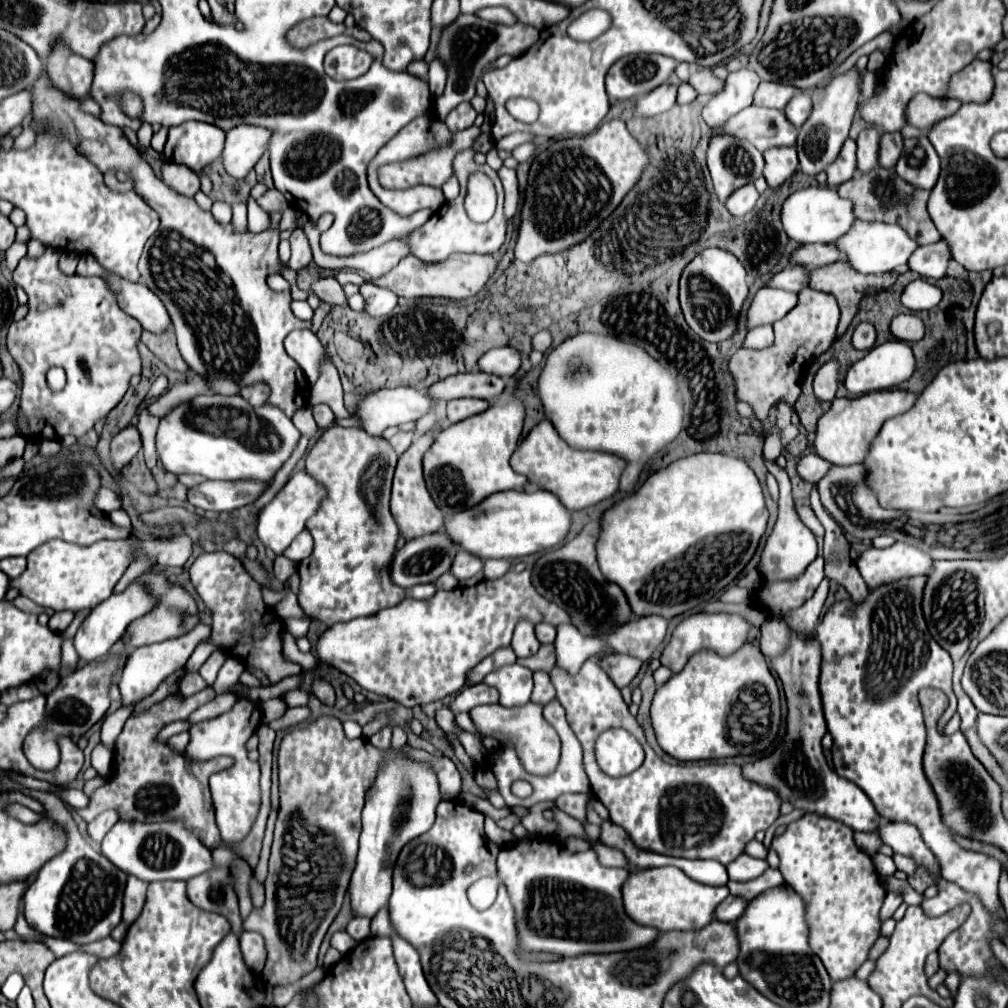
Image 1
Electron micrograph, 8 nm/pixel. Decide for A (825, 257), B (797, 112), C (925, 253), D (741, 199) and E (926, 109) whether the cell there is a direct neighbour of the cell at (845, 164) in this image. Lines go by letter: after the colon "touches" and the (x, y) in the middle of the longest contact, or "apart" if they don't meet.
A: apart
B: apart
C: apart
D: apart
E: apart

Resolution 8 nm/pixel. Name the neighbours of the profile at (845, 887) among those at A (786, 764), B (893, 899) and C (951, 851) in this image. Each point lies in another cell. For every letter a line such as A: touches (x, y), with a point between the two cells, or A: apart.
A: touches (832, 819)
B: touches (881, 907)
C: apart

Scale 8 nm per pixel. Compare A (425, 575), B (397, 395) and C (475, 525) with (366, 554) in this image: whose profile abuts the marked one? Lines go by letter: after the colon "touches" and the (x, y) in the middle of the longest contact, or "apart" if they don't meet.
A: touches (390, 576)
B: touches (371, 434)
C: apart

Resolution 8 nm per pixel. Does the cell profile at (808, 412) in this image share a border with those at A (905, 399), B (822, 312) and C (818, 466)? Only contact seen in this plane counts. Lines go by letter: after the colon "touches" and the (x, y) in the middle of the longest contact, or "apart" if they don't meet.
A: touches (821, 416)
B: touches (805, 375)
C: apart

